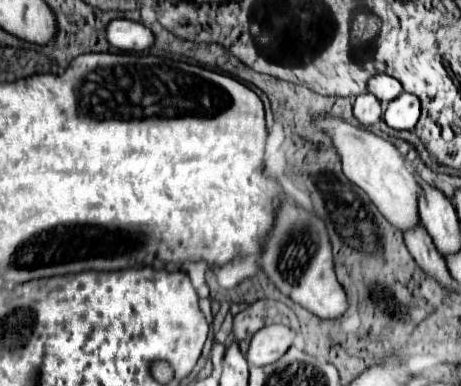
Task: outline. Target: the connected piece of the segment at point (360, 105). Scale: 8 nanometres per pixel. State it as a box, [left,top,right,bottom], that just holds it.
[354,94,382,126]

